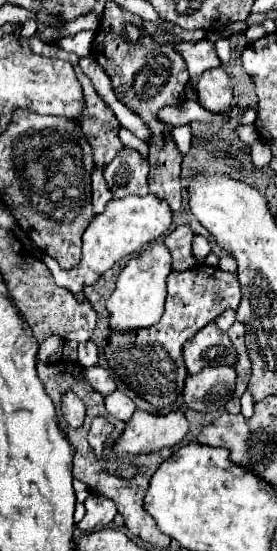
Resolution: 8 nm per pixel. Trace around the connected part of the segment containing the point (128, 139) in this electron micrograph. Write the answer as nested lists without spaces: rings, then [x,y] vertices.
[[[120,126],[119,137],[126,147],[136,149],[146,160],[148,160],[149,148],[147,143],[138,139],[131,131],[122,126]]]

